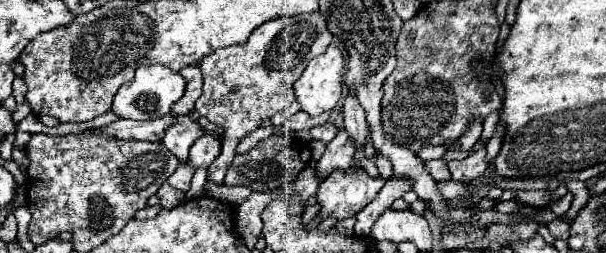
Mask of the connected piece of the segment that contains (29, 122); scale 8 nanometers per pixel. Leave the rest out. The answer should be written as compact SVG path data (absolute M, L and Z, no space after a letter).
M30 113L25 119L23 119L18 125L17 129L19 131L33 133L33 132L40 132L39 129L39 121L35 115Z

